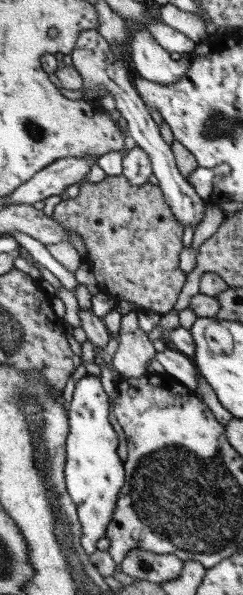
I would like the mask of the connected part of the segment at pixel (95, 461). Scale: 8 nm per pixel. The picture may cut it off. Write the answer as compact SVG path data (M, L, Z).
M84 376L74 384L72 402L68 406L68 438L66 438L66 466L64 482L68 498L76 506L76 516L80 522L80 544L90 556L96 552L96 542L106 538L108 524L116 508L120 488L124 484L124 462L118 458L118 438L112 426L108 424L108 402L100 386L100 380L94 376Z

